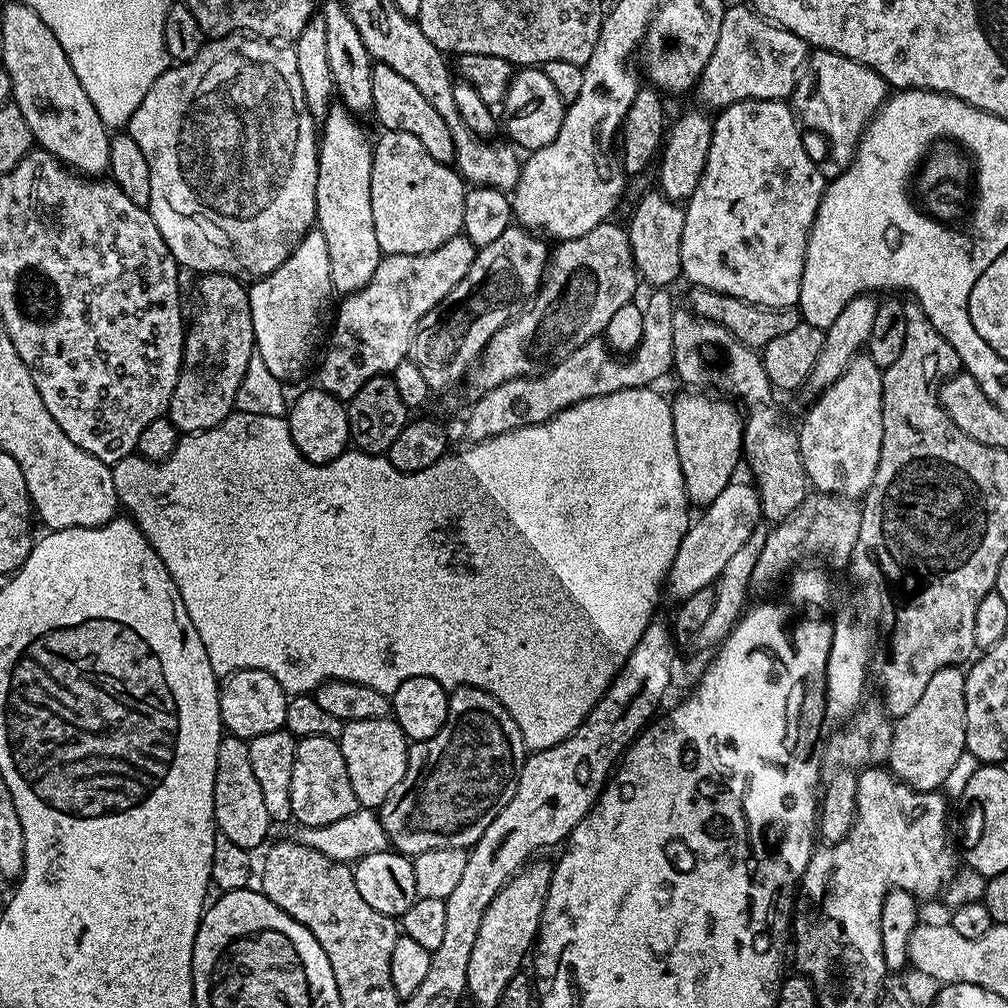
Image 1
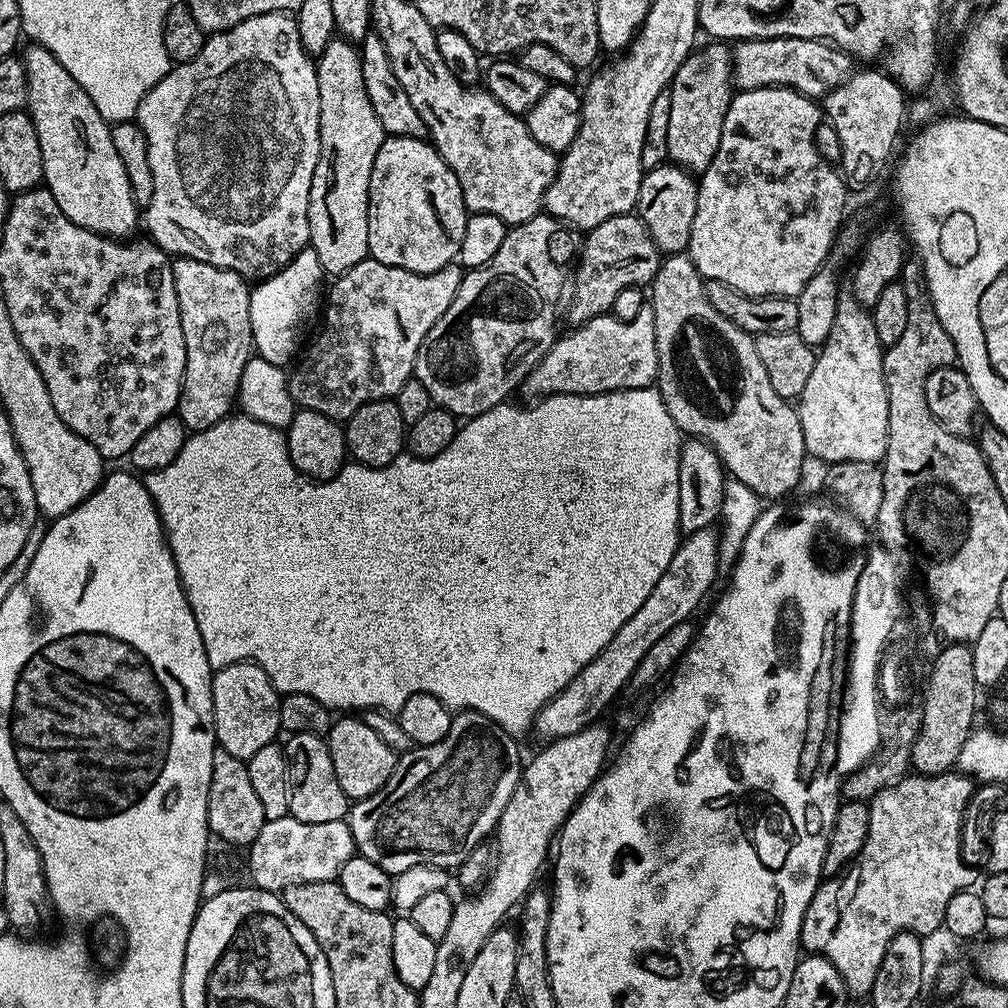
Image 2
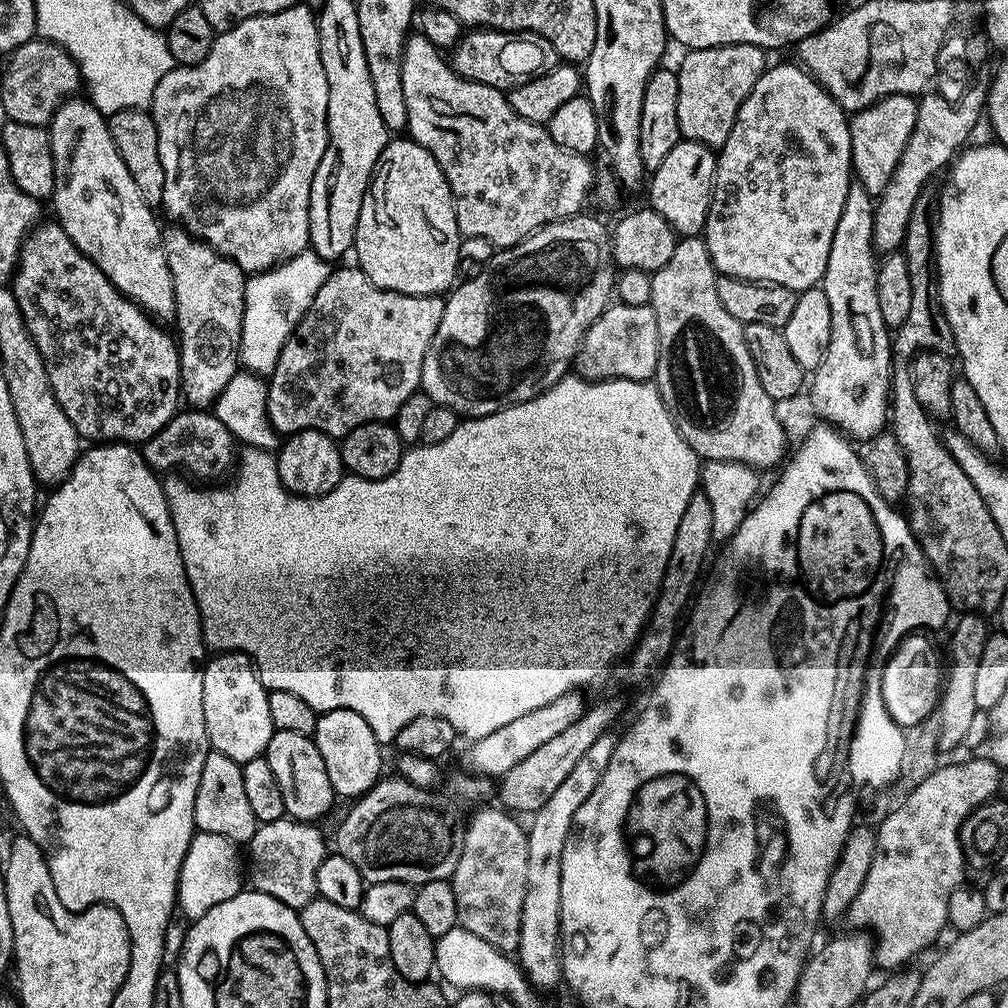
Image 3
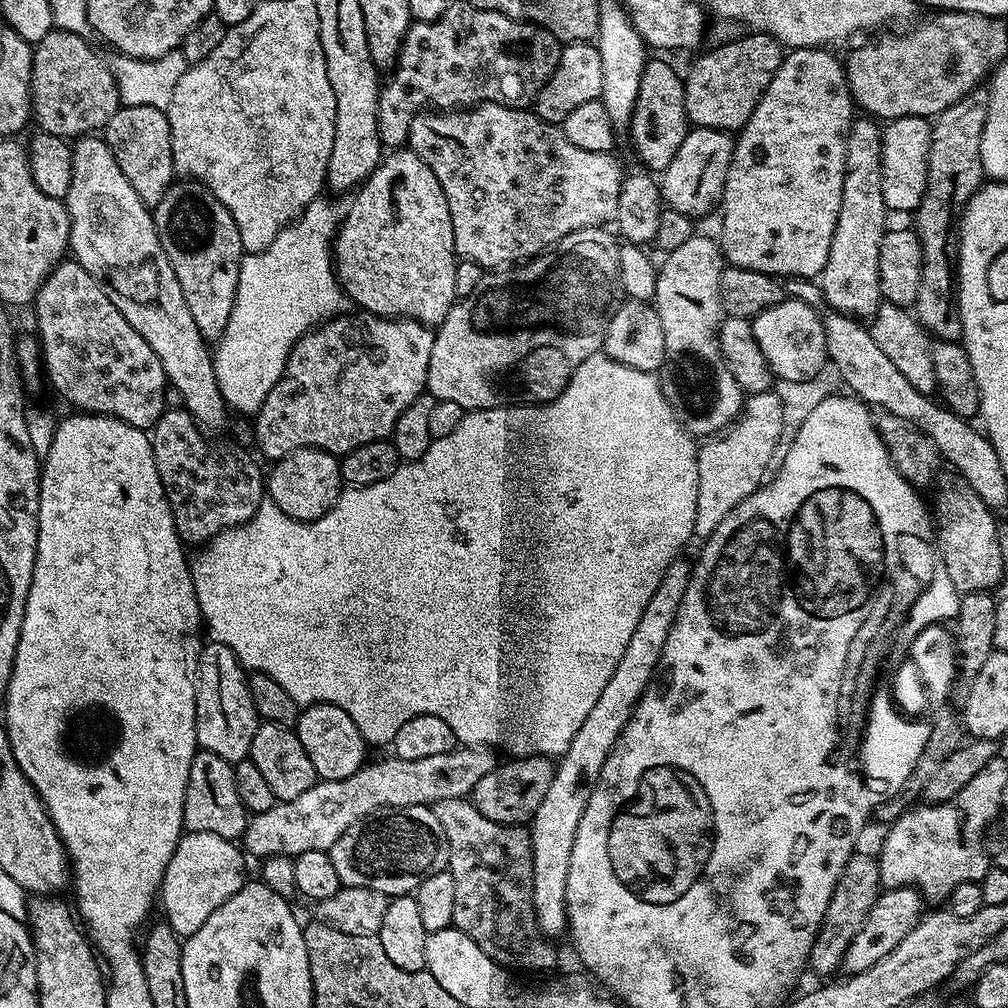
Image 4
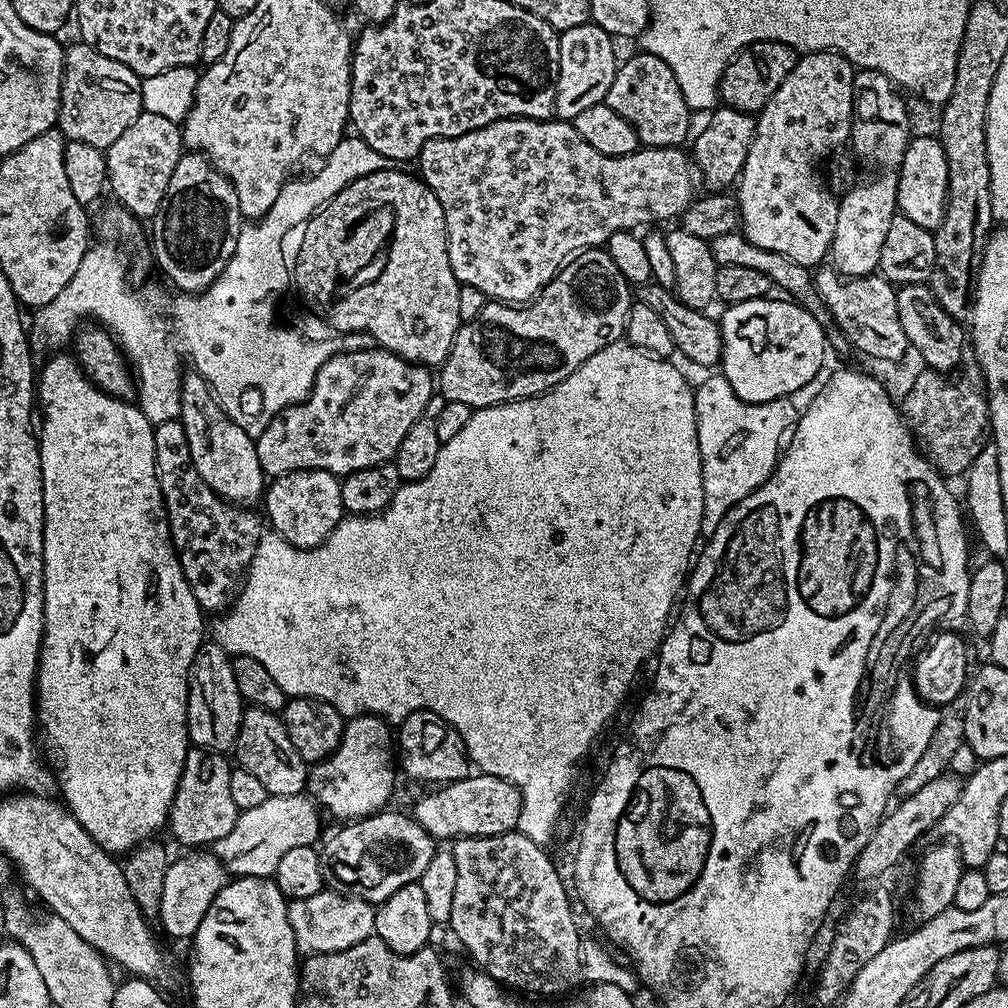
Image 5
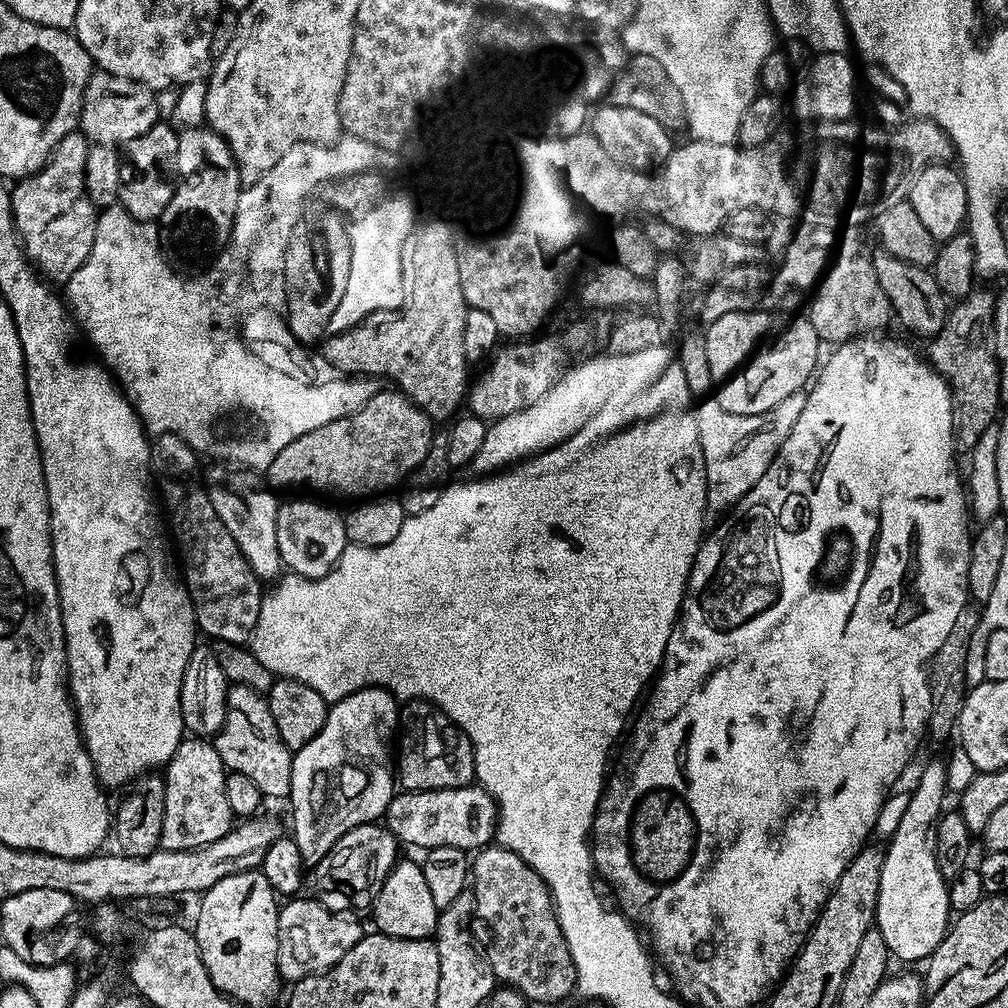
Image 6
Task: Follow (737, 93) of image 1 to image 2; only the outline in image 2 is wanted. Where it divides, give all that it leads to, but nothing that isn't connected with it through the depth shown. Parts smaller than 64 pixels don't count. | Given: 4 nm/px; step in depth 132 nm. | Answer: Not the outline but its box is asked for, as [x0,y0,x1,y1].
[731,36,854,98]

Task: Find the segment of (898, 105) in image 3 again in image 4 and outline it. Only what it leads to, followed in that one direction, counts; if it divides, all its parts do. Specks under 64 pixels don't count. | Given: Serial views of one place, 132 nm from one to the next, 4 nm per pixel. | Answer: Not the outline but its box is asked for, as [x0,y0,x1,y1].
[882,116,932,213]

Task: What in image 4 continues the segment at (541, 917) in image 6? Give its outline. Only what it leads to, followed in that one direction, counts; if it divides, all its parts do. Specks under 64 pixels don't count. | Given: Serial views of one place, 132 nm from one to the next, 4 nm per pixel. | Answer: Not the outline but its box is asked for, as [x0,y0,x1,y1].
[432,798,558,970]

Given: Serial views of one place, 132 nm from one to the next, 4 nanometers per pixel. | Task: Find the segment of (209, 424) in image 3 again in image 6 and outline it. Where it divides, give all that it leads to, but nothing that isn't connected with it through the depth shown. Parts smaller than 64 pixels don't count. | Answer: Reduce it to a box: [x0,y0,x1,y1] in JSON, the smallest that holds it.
[150,432,262,645]

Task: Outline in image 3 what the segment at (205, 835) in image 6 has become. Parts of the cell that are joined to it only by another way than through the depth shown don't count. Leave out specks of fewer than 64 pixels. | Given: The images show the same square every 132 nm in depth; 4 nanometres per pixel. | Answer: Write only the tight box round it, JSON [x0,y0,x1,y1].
[194,751,258,846]

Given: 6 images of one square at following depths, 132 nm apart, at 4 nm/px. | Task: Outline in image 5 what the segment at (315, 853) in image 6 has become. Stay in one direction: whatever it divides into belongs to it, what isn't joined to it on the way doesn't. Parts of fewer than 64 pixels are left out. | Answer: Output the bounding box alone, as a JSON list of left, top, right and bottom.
[307,716,398,822]

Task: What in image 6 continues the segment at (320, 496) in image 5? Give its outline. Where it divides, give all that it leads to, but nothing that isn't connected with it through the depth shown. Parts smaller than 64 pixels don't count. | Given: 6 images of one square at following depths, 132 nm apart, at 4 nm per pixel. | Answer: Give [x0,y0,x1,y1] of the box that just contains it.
[276,499,348,580]

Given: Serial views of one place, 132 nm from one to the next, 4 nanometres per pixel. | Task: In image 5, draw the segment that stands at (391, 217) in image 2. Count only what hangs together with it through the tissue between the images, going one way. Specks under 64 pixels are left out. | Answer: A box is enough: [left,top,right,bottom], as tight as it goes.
[312,166,462,366]

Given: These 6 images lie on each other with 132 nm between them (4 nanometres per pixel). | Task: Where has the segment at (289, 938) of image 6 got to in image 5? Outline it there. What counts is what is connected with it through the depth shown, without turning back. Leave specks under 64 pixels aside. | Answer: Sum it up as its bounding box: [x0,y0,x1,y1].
[288,890,376,956]

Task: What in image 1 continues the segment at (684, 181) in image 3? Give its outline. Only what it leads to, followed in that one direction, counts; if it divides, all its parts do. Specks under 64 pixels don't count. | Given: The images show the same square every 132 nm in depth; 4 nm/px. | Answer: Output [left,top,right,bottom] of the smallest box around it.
[626,192,684,289]

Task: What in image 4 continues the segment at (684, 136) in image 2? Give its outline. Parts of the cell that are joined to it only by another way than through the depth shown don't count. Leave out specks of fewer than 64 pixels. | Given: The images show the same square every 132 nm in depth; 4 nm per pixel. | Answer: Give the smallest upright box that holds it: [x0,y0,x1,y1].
[683,31,786,134]

